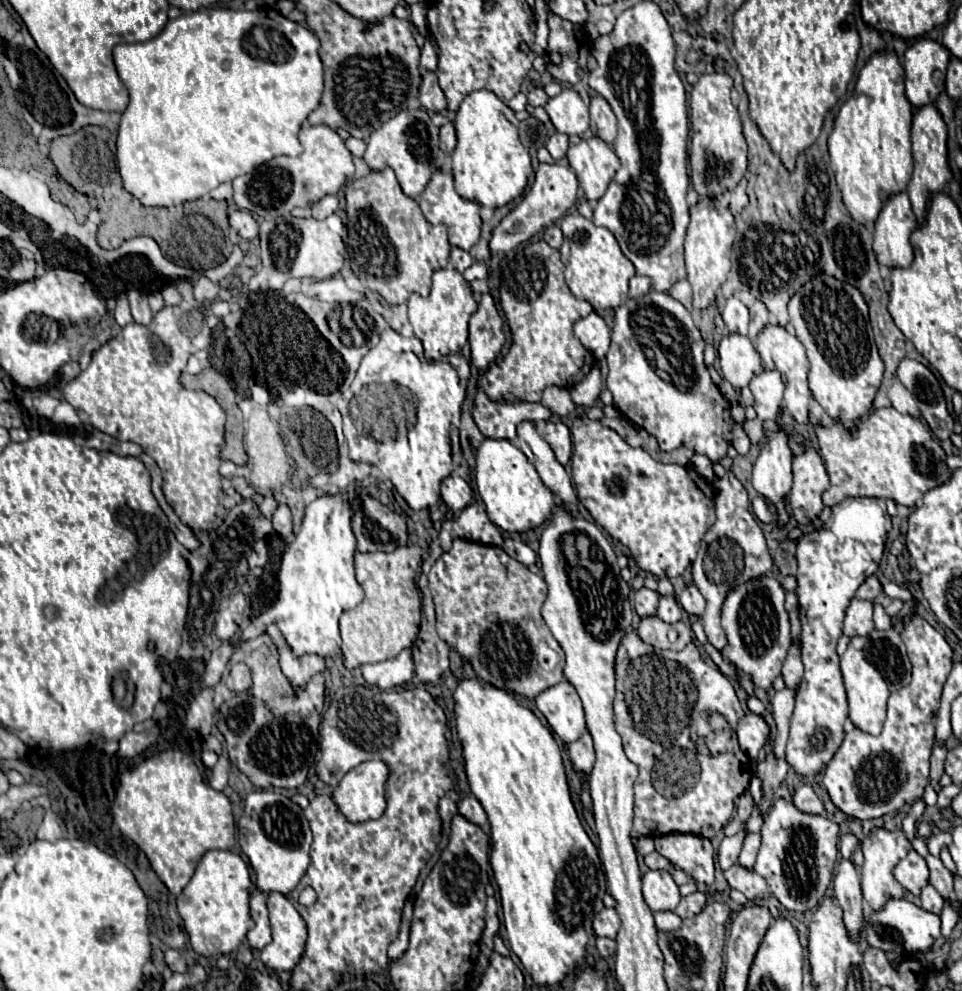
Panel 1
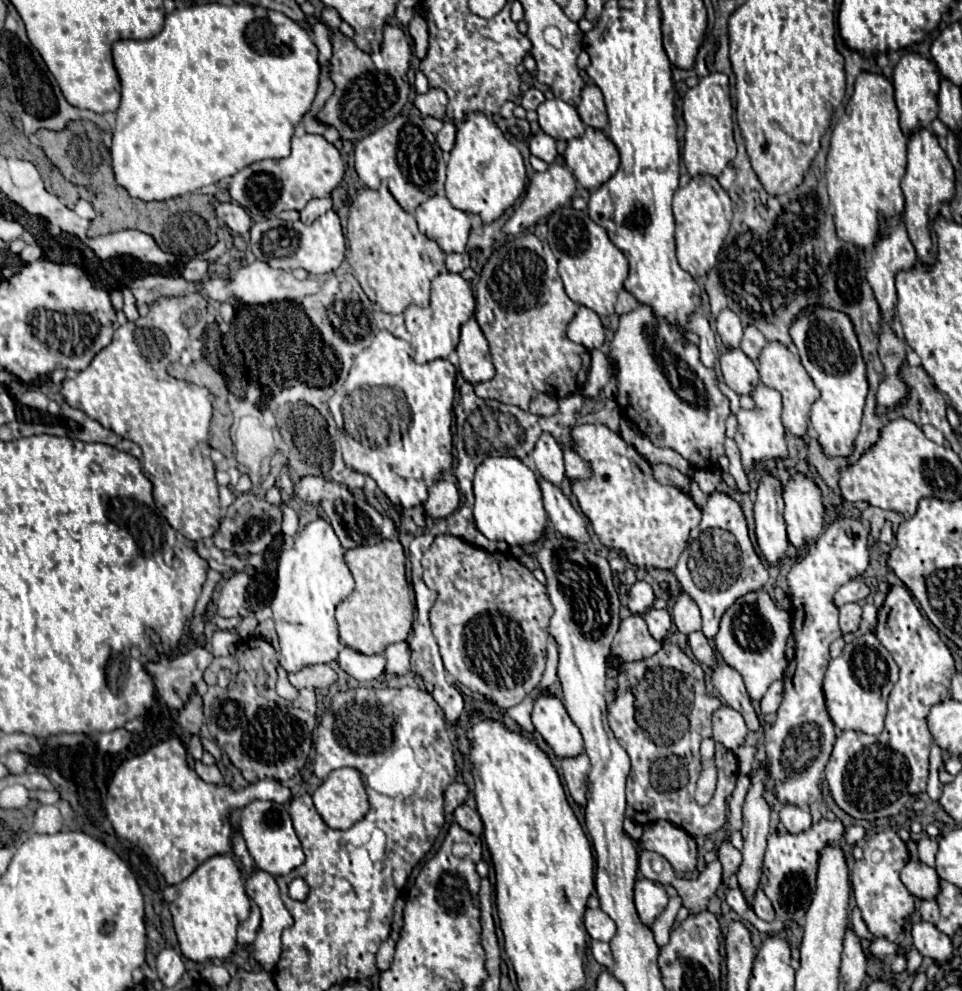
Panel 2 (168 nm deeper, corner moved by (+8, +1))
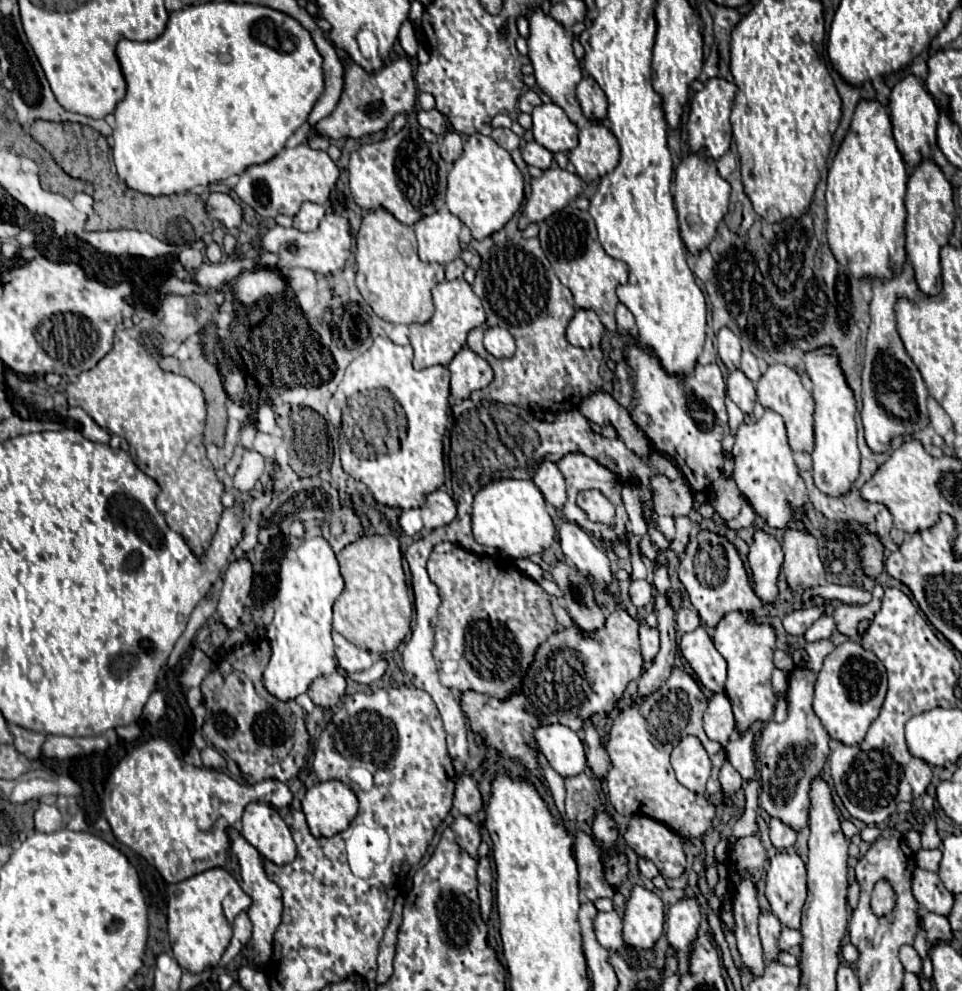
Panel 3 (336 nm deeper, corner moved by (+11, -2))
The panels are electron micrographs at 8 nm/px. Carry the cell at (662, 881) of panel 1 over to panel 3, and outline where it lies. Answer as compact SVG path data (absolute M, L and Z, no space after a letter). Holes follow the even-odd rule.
M633 887L623 917L623 939L633 949L651 949L663 933L663 901L647 887Z

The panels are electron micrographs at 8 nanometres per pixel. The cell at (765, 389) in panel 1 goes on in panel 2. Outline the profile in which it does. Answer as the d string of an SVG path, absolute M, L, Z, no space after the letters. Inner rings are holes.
M758 384L756 390L752 392L752 398L756 402L754 410L740 410L736 414L738 418L738 432L734 436L740 454L742 454L742 466L746 472L756 470L760 464L764 464L766 460L776 460L776 458L788 458L788 446L786 446L786 434L784 434L784 426L780 420L780 412L782 412L782 400L780 400L780 392L776 392L774 388L768 388L764 384Z

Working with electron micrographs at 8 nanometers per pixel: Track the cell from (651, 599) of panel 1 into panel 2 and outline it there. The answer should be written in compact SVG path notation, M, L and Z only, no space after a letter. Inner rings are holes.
M638 580L628 590L628 608L632 614L644 614L654 604L654 598L656 596L652 592L652 586L644 580Z

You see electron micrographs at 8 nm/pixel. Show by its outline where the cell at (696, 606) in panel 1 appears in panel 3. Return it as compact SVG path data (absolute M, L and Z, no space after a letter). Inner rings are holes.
M681 607L681 609L677 611L677 619L675 619L675 621L677 621L677 631L679 631L679 633L695 631L695 629L701 625L697 611L687 609L687 607Z

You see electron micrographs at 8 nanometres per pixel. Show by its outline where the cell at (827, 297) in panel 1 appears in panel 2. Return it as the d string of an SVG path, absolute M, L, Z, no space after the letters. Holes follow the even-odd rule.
M816 306L810 312L800 312L800 316L790 328L790 336L798 348L802 366L820 390L820 398L812 406L810 420L818 434L822 452L828 458L846 458L852 454L854 440L860 430L864 400L868 394L866 366L852 322L842 312Z

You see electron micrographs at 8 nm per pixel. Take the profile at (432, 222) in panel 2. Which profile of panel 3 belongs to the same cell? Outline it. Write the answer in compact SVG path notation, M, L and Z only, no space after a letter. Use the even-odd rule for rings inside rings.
M435 211L433 215L421 217L413 227L421 261L447 265L461 255L459 231L463 223L449 211Z

